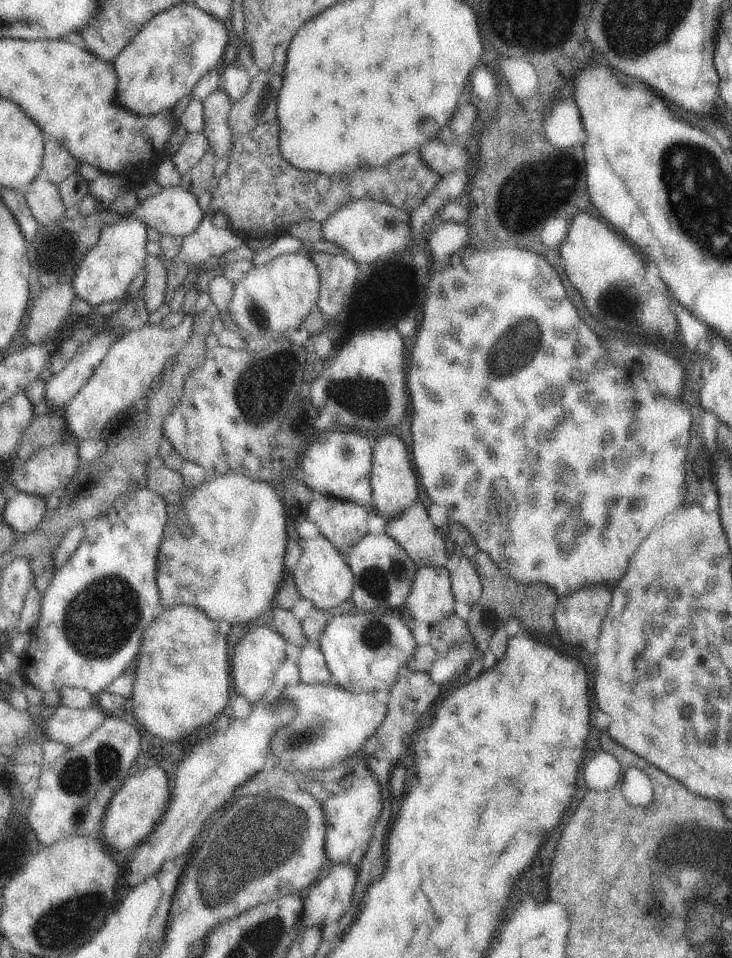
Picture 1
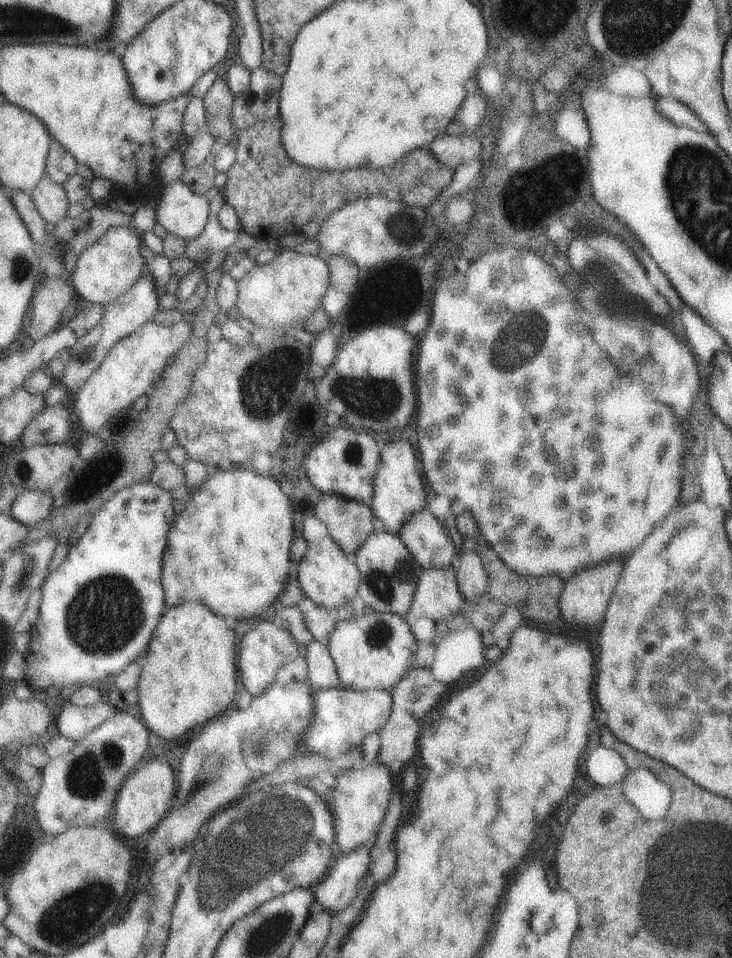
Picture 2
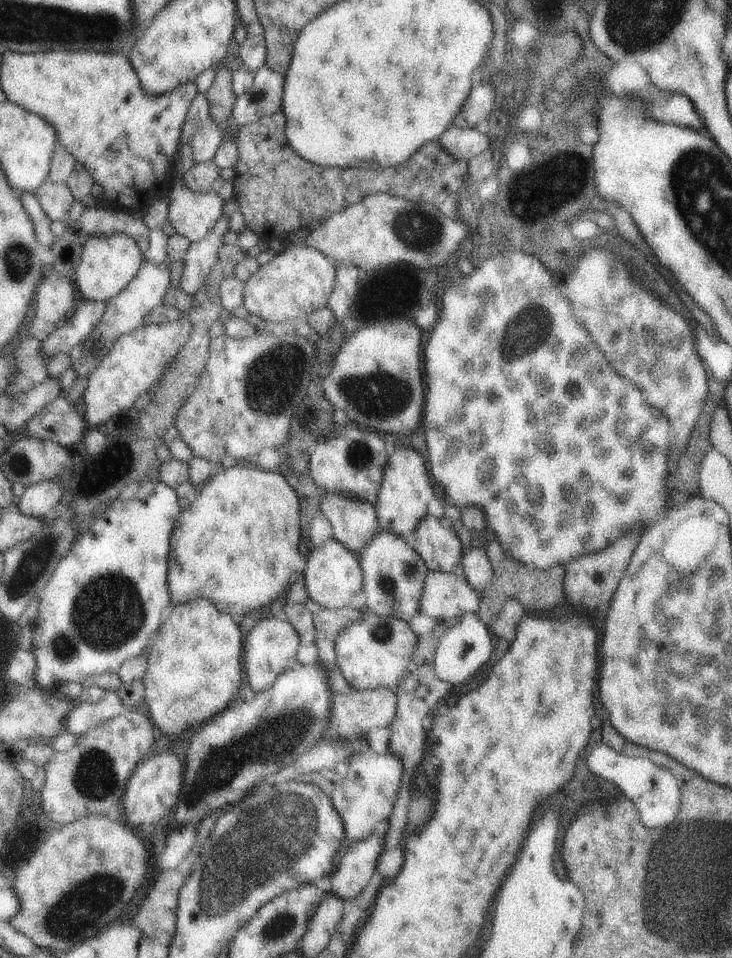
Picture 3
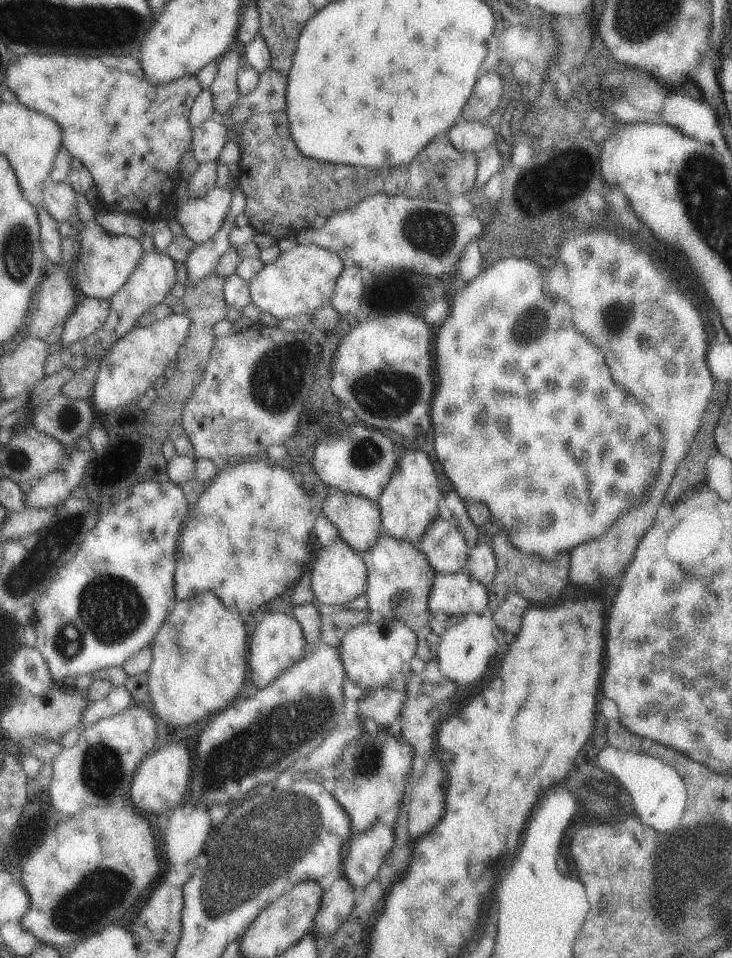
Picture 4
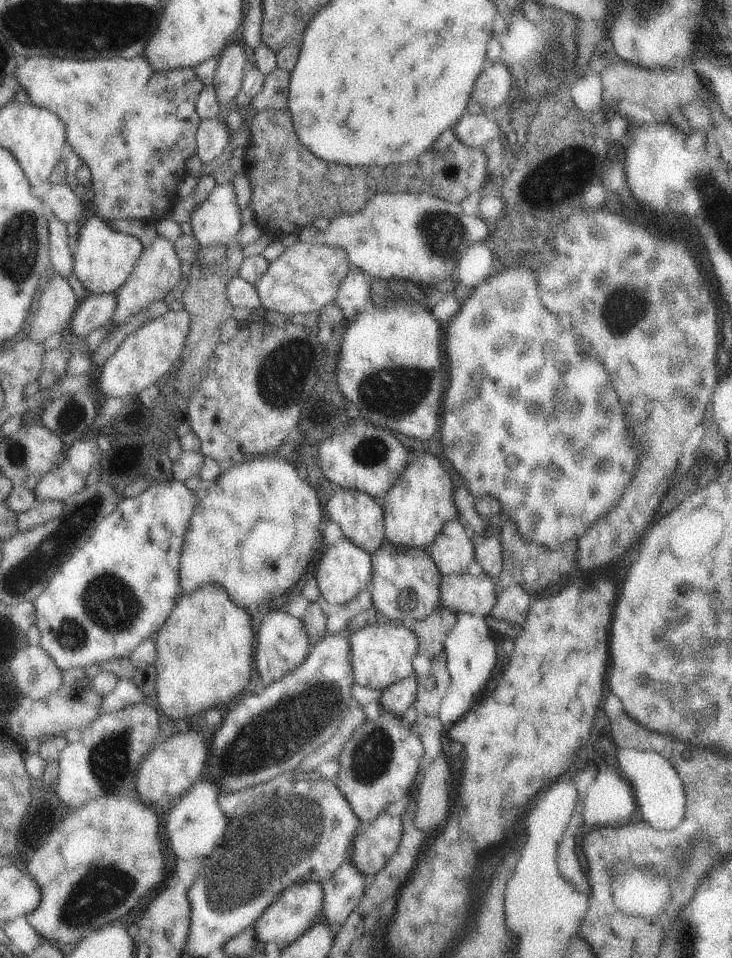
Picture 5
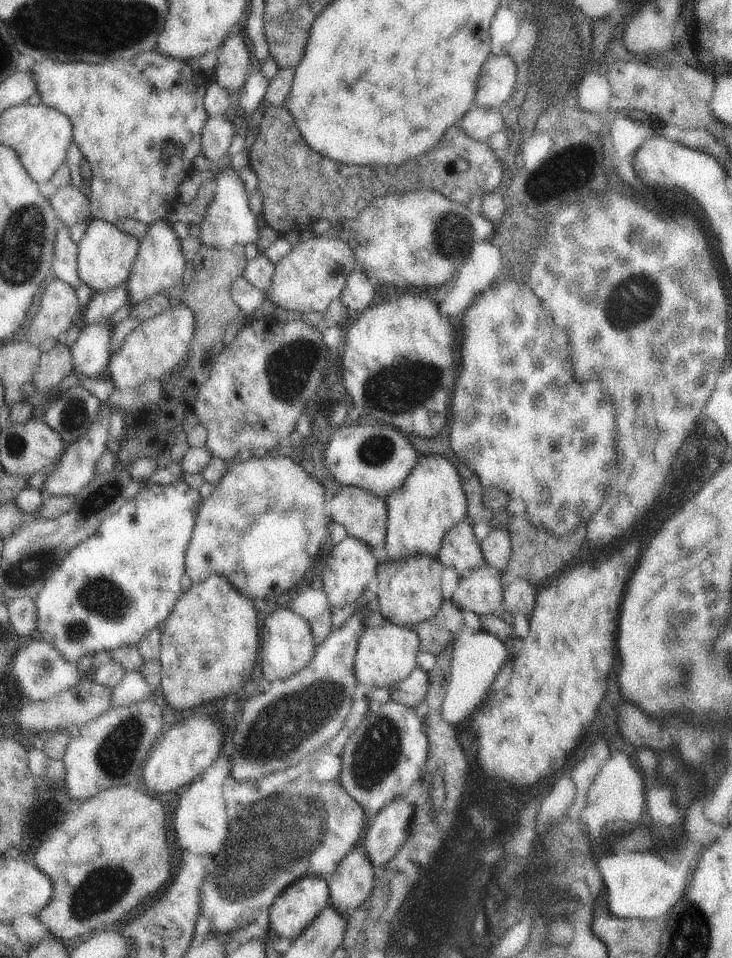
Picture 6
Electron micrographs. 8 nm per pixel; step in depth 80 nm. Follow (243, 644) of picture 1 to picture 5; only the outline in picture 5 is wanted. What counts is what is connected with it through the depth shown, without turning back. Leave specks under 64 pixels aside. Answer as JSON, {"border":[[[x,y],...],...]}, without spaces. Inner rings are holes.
{"border":[[[284,609],[270,612],[261,620],[256,639],[256,650],[253,652],[254,662],[264,686],[284,678],[289,672],[298,668],[306,660],[309,648],[309,638],[303,620],[292,616]]]}

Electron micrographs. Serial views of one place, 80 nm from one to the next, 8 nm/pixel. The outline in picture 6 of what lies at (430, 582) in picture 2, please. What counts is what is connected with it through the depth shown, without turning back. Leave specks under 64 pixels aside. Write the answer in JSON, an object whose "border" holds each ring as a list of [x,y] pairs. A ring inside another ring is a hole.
{"border":[[[486,565],[472,570],[467,577],[462,577],[452,593],[450,600],[464,610],[476,614],[493,614],[500,608],[503,599],[502,573]]]}

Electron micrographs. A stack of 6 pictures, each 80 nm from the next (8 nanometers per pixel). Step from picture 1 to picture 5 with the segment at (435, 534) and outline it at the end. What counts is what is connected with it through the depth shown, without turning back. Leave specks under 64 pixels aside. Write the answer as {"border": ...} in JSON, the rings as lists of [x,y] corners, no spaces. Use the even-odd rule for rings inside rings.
{"border":[[[460,518],[450,519],[440,529],[439,534],[435,536],[427,552],[437,564],[442,577],[444,575],[459,575],[468,572],[468,566],[475,560],[475,547]]]}

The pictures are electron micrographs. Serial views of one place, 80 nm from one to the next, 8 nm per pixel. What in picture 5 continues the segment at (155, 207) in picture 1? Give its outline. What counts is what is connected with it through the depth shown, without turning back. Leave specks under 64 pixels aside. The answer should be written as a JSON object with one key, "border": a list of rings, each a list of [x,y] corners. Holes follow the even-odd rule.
{"border":[[[233,183],[217,184],[212,194],[192,211],[189,223],[194,238],[202,247],[236,242],[243,227],[241,210],[235,201]]]}

